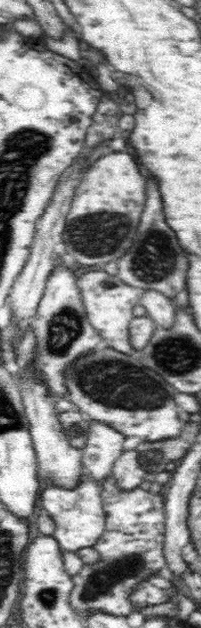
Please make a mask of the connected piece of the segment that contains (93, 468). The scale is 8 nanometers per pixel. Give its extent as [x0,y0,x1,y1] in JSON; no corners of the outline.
[82,419,125,486]

